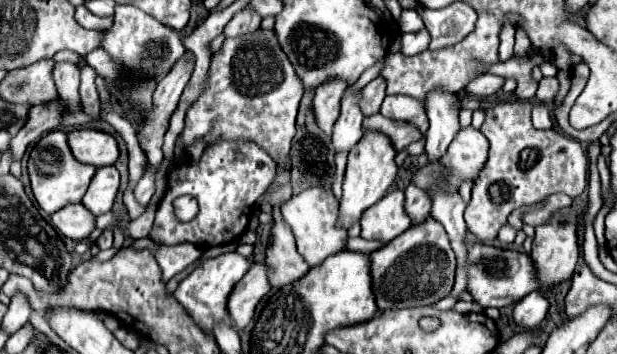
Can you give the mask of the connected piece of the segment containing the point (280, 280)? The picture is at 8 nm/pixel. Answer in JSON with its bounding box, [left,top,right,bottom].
[267,206,309,288]

